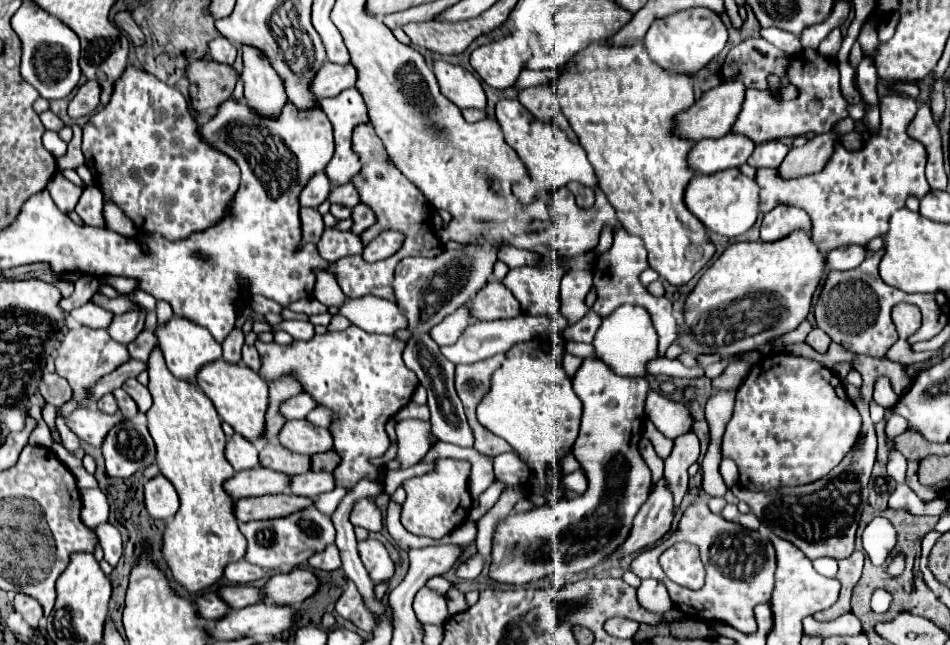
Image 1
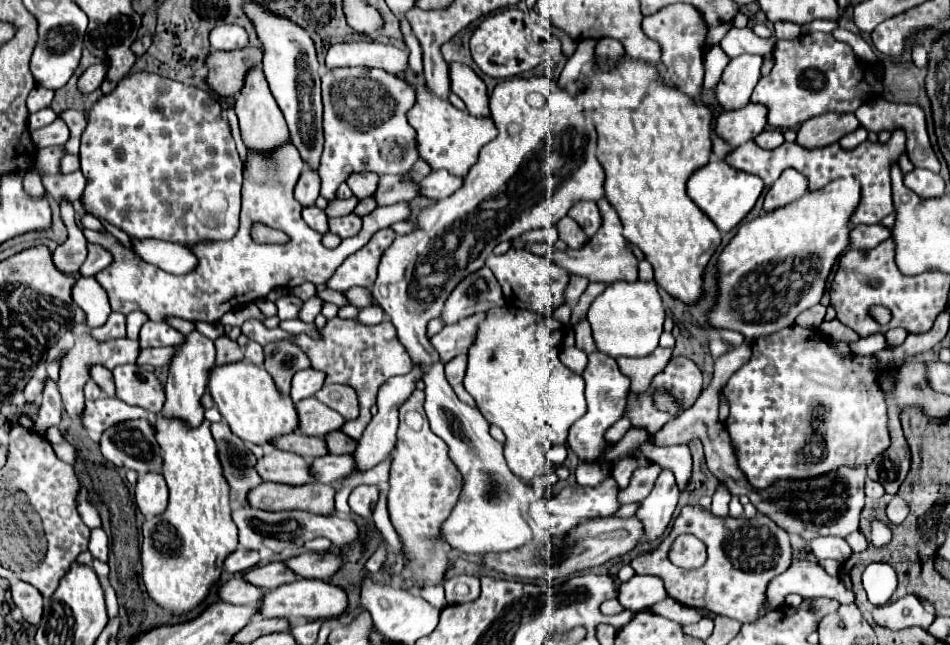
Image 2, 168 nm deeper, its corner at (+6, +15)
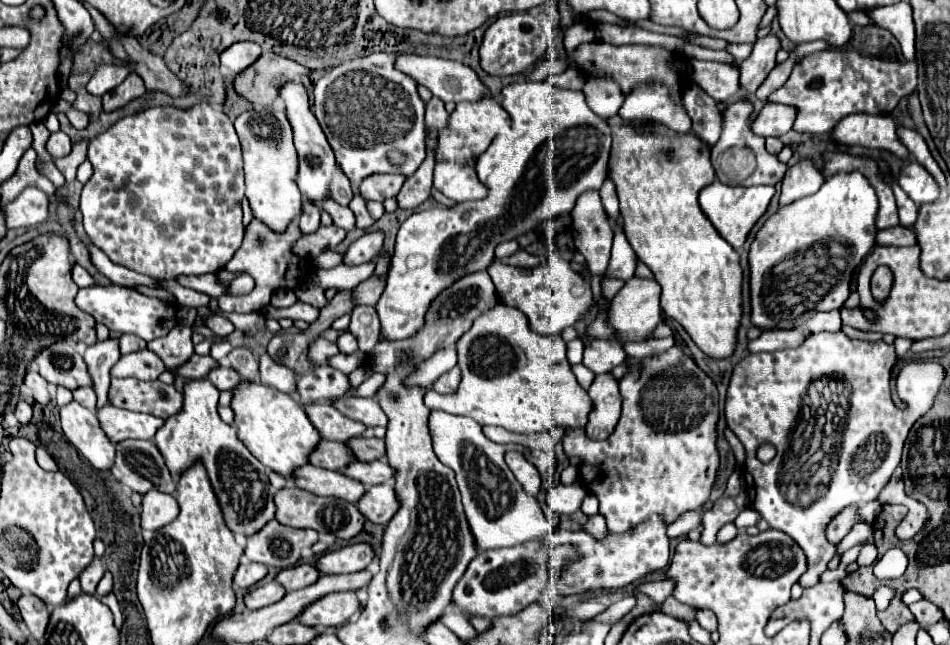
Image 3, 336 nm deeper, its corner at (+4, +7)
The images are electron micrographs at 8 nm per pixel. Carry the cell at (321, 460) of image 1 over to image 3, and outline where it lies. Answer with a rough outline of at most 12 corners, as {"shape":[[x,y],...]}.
{"shape":[[355,437],[347,441],[359,461],[385,455],[385,439]]}

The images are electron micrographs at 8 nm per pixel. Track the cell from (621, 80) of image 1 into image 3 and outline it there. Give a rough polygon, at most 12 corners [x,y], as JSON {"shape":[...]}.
{"shape":[[613,133],[627,241],[661,309],[713,359],[743,269],[699,207],[711,149]]}

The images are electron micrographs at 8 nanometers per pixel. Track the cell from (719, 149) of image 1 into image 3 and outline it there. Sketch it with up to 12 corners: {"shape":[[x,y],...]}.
{"shape":[[767,103],[751,127],[761,137],[791,131],[797,107]]}

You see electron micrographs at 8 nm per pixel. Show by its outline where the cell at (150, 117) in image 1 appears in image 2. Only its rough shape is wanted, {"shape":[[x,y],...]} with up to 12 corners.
{"shape":[[149,71],[97,99],[83,205],[179,245],[239,229],[219,103]]}

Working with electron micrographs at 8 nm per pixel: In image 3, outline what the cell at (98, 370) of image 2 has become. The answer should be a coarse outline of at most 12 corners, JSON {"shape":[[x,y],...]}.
{"shape":[[65,341],[33,361],[53,385],[91,387],[83,357]]}

